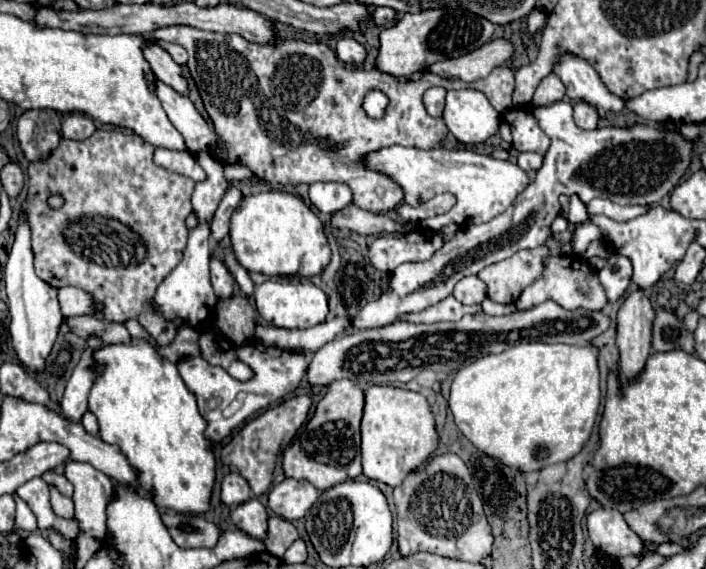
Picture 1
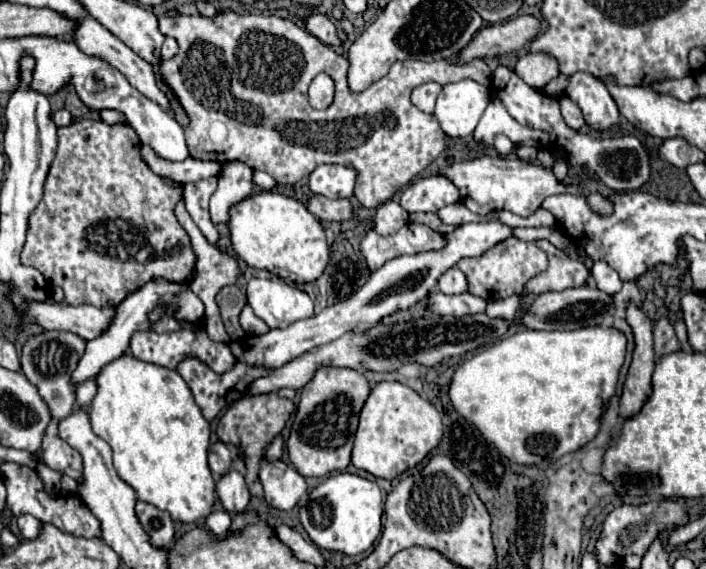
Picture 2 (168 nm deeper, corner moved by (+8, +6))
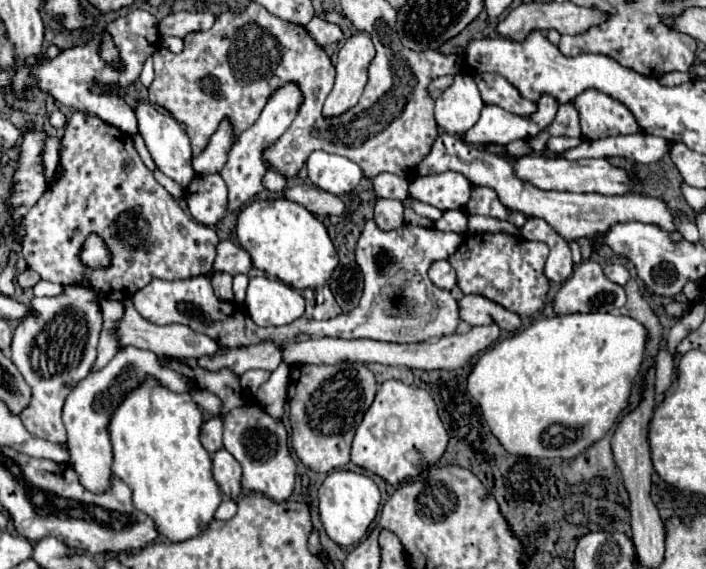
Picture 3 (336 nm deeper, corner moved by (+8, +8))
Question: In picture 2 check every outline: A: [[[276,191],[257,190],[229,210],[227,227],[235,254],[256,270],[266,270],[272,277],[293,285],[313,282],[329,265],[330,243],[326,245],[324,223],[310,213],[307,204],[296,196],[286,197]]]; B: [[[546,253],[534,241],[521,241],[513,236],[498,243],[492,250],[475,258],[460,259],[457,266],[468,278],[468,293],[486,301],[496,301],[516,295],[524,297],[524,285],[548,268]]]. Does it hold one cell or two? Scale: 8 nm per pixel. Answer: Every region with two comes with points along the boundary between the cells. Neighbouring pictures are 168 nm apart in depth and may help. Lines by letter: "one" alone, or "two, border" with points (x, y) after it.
A: one
B: one

